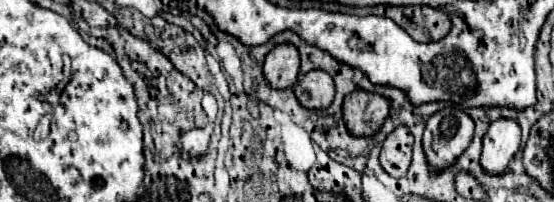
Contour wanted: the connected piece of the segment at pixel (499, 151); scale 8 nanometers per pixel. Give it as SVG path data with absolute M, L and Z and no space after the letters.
M495 120L485 138L481 168L491 176L501 176L507 172L511 158L517 154L521 144L521 128L515 120Z

